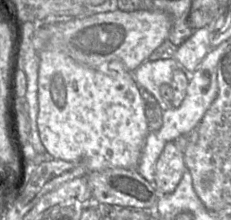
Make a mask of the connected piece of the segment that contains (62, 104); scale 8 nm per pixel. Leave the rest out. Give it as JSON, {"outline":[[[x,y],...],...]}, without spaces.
{"outline":[[[44,49],[39,53],[37,128],[42,145],[45,147],[50,158],[66,161],[81,161],[86,165],[89,172],[101,171],[109,168],[136,169],[149,134],[141,88],[134,80],[134,73],[125,72],[119,73],[119,75],[110,76],[102,73],[98,69],[77,63],[59,49]]]}

